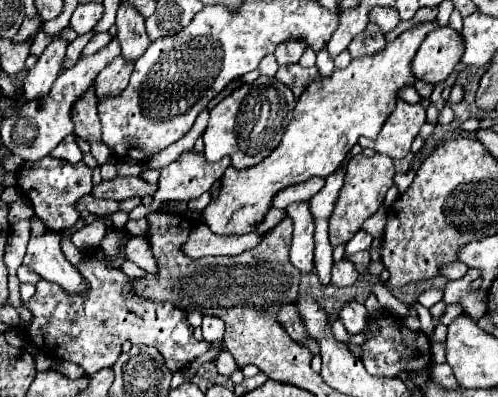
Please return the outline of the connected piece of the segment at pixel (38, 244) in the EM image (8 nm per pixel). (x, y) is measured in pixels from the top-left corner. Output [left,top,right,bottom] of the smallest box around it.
[24,230,88,294]

